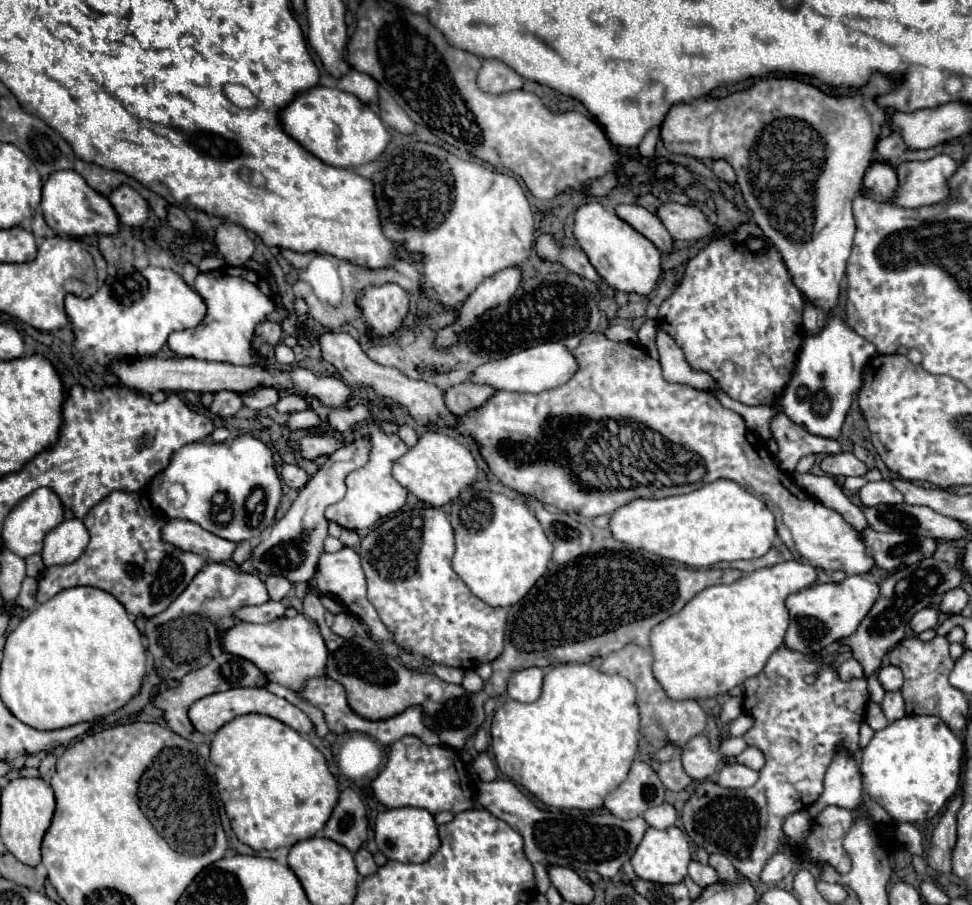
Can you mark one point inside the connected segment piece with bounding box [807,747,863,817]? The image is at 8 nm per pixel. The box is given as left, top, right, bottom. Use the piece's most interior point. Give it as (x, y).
(843, 787)

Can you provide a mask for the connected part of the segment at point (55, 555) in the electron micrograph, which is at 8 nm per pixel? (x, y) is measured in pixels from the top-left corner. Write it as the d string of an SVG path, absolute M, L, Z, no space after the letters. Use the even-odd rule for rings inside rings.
M69 519L57 525L49 535L45 535L45 547L43 547L43 561L45 567L51 565L65 565L73 563L87 547L89 533L83 521Z

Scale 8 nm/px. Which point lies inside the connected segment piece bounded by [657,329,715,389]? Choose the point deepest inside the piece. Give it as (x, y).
(675, 369)

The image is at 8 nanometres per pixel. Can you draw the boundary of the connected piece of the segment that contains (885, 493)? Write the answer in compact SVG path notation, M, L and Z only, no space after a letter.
M875 481L867 483L859 489L861 503L865 507L877 507L877 505L897 505L903 503L903 495L889 483L889 481Z

